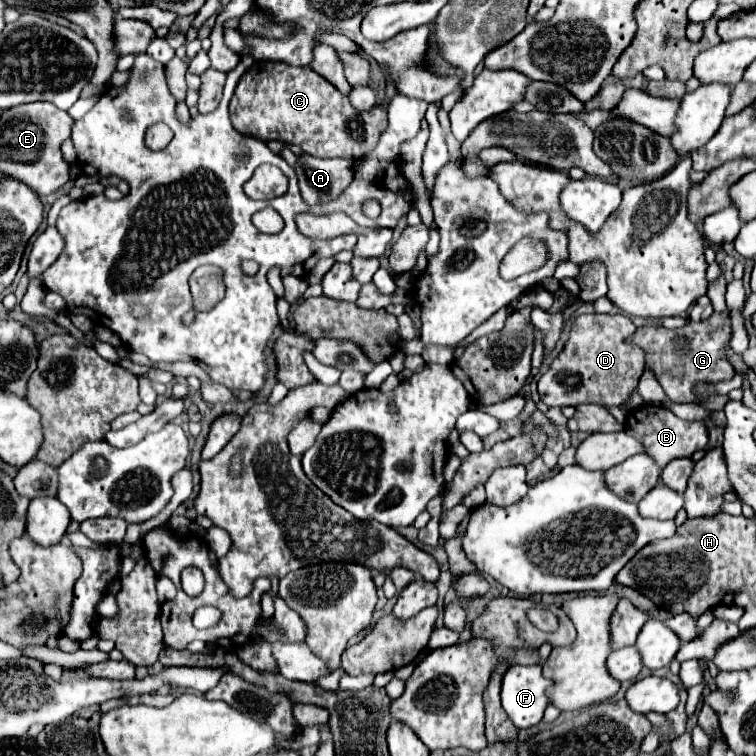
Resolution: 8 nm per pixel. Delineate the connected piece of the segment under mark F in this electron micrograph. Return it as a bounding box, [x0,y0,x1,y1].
[502,664,554,728]

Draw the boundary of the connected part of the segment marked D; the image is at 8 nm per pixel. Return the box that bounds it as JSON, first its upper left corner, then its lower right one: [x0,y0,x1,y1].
[538,314,646,406]

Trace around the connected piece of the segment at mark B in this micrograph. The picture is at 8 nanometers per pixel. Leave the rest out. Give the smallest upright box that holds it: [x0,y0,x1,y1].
[624,404,710,466]

